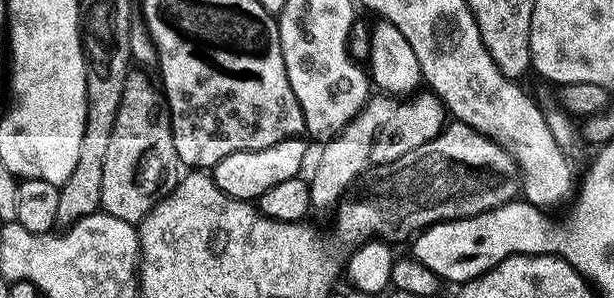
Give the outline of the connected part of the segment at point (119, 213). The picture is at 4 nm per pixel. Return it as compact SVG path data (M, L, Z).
M131 71L124 86L124 98L120 98L116 126L112 126L108 155L104 158L101 211L135 226L141 225L158 203L166 167L175 159L174 127L170 124L168 105L159 85L150 80L144 71Z

